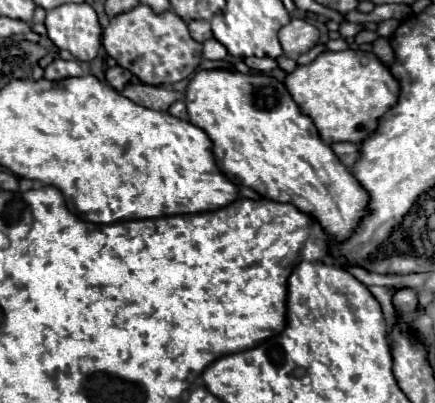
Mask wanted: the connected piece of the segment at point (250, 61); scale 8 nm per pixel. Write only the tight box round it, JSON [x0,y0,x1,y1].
[244,58,276,74]

